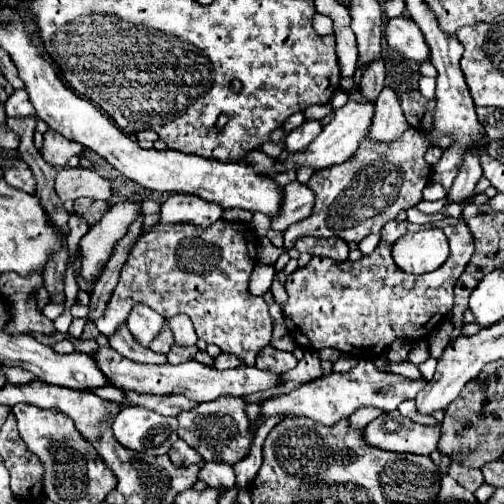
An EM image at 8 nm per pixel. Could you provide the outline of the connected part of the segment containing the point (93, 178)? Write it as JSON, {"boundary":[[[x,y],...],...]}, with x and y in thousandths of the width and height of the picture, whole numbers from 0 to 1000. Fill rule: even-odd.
{"boundary":[[[163,329],[123,333],[115,341],[111,381],[123,397],[151,397],[163,389],[179,397],[218,397],[226,385],[222,361],[214,353]]]}

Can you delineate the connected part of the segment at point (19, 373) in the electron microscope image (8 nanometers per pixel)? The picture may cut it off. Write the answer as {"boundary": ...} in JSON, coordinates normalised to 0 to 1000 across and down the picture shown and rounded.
{"boundary":[[[8,730],[8,742],[16,746],[16,758],[24,758],[24,762],[56,762],[56,758],[67,758],[67,754],[75,754],[67,742],[60,742],[60,738],[52,738],[52,734],[36,734],[36,730]]]}

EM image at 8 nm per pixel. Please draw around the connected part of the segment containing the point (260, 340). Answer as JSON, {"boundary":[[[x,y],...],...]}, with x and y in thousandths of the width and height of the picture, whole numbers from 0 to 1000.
{"boundary":[[[433,437],[417,452],[345,444],[298,452],[266,484],[238,540],[238,560],[218,591],[206,631],[190,635],[194,659],[218,667],[250,639],[266,603],[290,603],[325,631],[369,623],[397,675],[429,683],[440,698],[504,722],[512,698],[540,675],[540,627],[532,603],[492,579],[492,556],[508,524],[508,480],[492,448]]]}

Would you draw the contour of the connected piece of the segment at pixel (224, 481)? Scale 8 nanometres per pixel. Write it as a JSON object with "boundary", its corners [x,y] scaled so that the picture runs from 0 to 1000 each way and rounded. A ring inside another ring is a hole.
{"boundary":[[[413,917],[409,925],[397,929],[397,952],[405,952],[413,964],[444,964],[452,972],[468,964],[464,933],[460,933],[456,921]]]}

